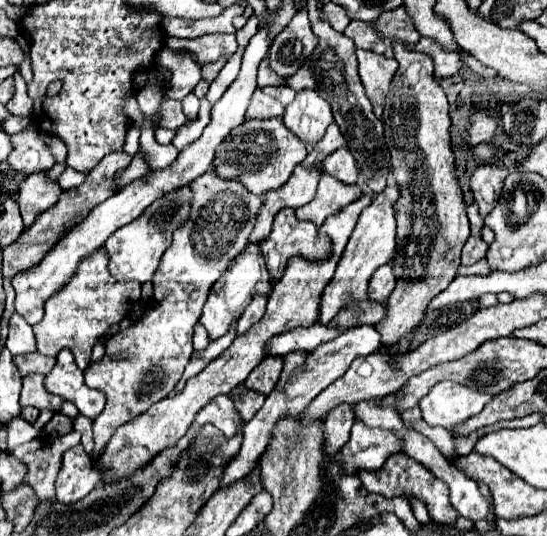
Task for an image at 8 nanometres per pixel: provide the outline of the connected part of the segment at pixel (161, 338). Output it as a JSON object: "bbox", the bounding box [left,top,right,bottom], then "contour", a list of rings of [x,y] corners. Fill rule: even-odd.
{"bbox":[85,172,263,464],"contour":[[[205,172],[193,180],[191,190],[191,214],[187,222],[173,232],[173,242],[165,250],[157,274],[153,276],[155,294],[149,302],[149,310],[129,328],[111,336],[105,356],[85,370],[85,384],[107,394],[105,410],[93,420],[95,448],[91,456],[95,464],[119,426],[131,422],[149,410],[151,404],[173,392],[191,358],[193,328],[201,316],[207,294],[235,256],[245,250],[253,230],[253,218],[263,202],[261,196],[249,194],[239,182],[217,178],[213,172]]]}

